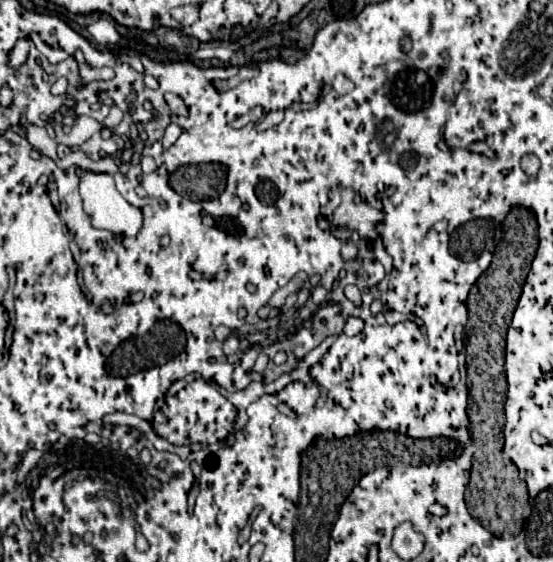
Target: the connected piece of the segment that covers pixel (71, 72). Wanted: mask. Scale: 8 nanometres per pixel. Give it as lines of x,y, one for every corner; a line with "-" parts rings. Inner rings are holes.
67,58
63,64
59,64
59,66
57,66
55,76
53,76
53,74
51,74
51,76
47,76
47,82
49,82
49,80
53,80
53,78
57,78
57,76
67,76
67,78
69,78
69,82
75,86
75,84
77,84
77,80
79,80
79,68
77,68
77,62
75,62
73,58

